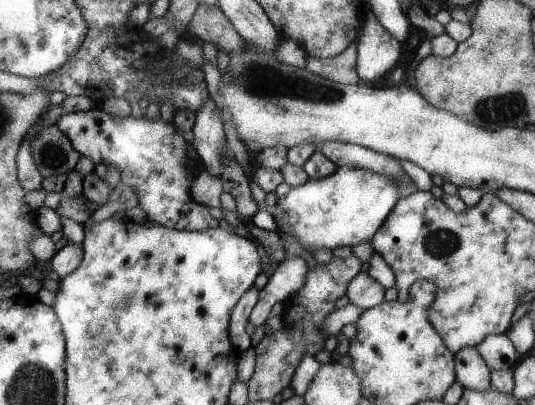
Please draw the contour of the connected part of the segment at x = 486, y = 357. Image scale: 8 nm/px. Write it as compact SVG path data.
M505 333L485 336L475 347L490 371L513 368L519 359Z

